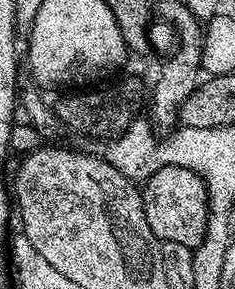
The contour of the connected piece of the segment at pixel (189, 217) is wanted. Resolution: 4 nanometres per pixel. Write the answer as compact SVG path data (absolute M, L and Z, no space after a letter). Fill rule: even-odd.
M164 165L162 169L157 169L141 185L142 204L144 205L144 217L148 217L148 229L161 242L176 242L177 244L186 245L195 248L204 241L206 222L209 219L209 201L206 194L206 184L189 169L182 169L177 165Z

